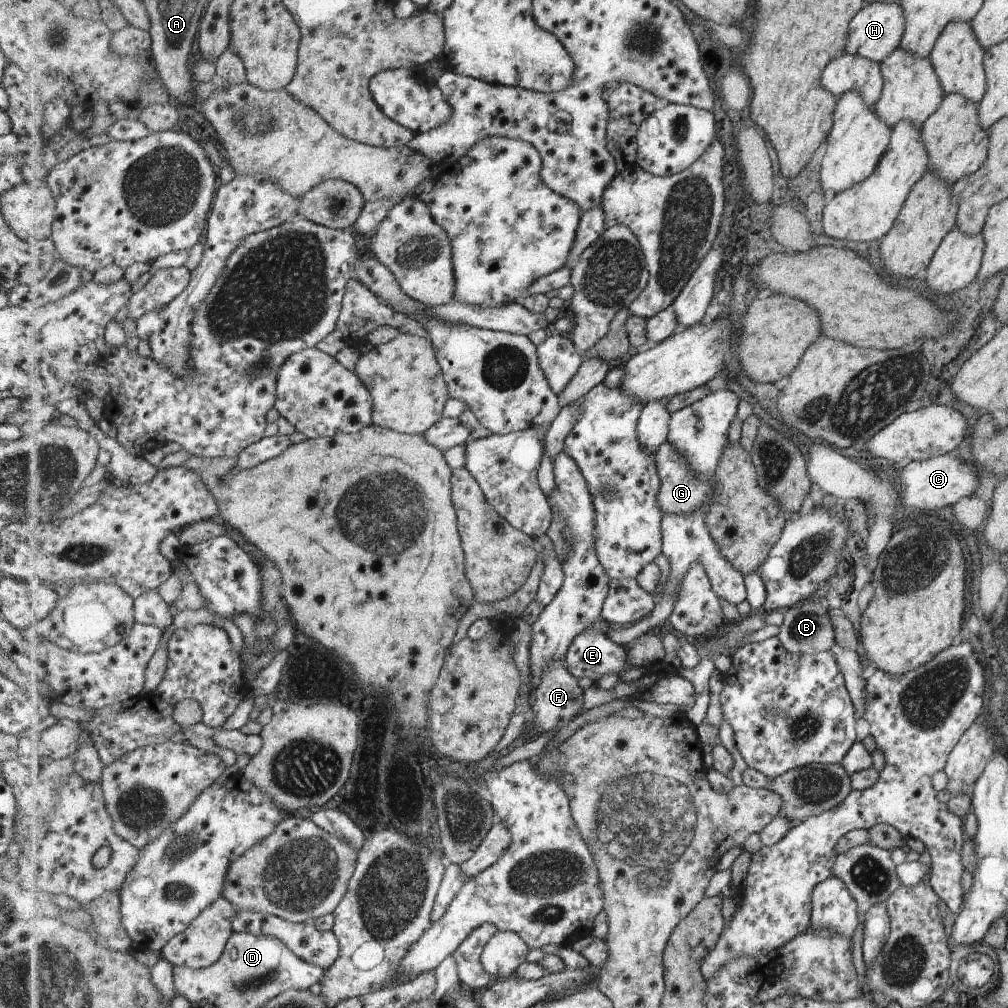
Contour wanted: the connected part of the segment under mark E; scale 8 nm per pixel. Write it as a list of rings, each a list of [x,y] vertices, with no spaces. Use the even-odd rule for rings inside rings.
[[[590,628],[577,636],[564,661],[577,679],[588,676],[594,682],[607,674],[619,675],[624,669],[630,668],[628,648],[615,644],[615,641],[601,630]]]

